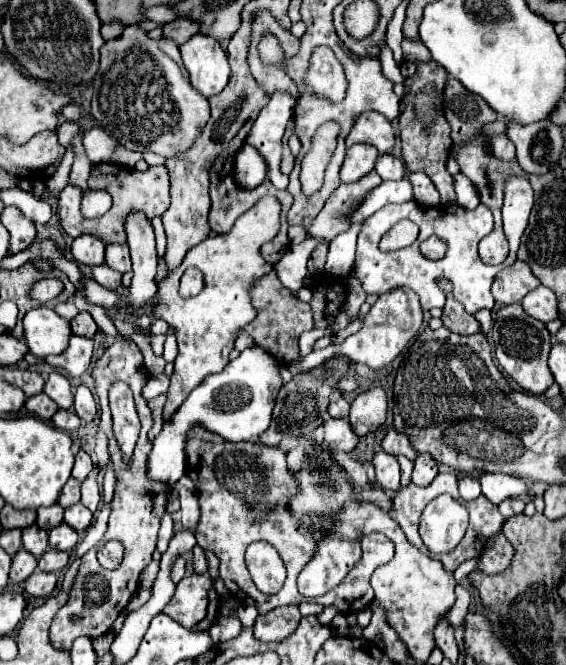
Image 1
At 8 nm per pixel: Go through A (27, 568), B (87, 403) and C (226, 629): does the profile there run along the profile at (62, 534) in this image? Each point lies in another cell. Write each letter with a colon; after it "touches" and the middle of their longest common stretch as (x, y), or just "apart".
A: apart
B: apart
C: apart

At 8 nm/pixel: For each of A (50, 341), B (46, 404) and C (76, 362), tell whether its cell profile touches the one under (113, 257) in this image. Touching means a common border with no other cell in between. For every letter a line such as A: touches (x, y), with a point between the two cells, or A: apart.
A: apart
B: apart
C: apart

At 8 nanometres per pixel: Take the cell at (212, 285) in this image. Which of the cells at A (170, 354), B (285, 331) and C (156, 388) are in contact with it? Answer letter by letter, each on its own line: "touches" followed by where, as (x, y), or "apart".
A: touches (177, 347)
B: touches (250, 300)
C: touches (169, 385)

